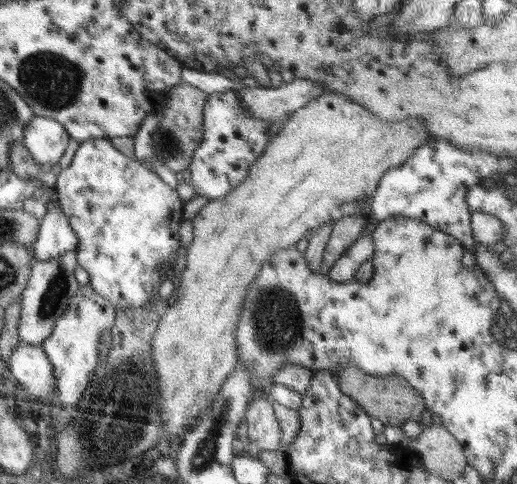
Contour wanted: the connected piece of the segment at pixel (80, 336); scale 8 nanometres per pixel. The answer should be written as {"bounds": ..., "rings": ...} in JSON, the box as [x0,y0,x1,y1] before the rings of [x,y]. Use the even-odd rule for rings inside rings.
{"bounds":[41,285,115,409],"rings":[[[89,285],[81,286],[75,297],[71,297],[67,311],[57,319],[51,335],[41,343],[47,359],[53,365],[55,398],[59,405],[63,405],[63,409],[73,409],[83,399],[83,393],[89,387],[89,381],[98,363],[101,332],[107,328],[111,329],[115,312],[105,296],[97,294]]]}

